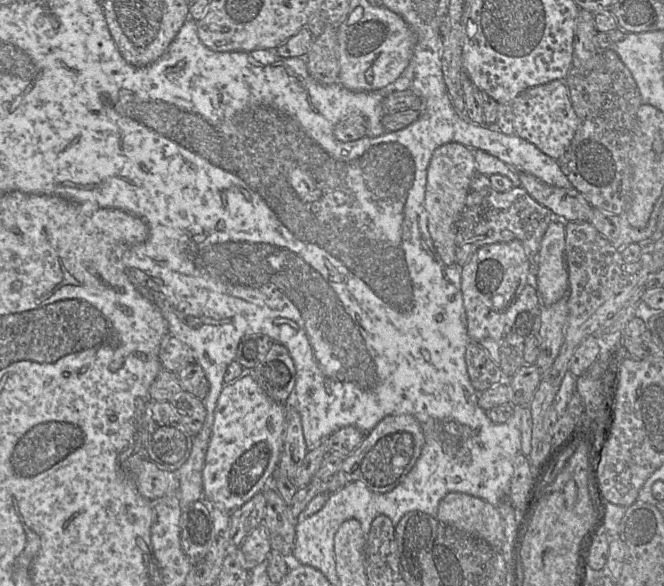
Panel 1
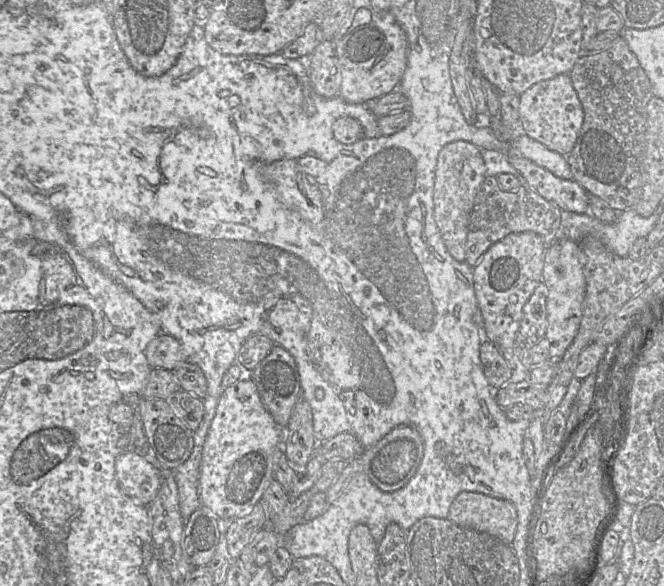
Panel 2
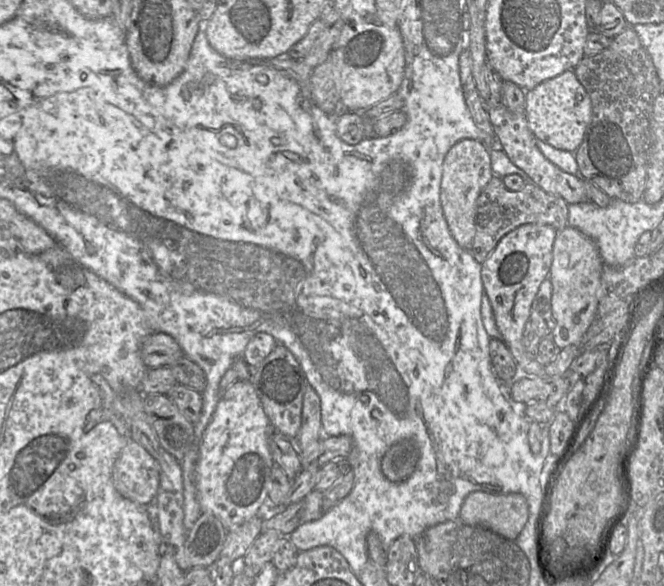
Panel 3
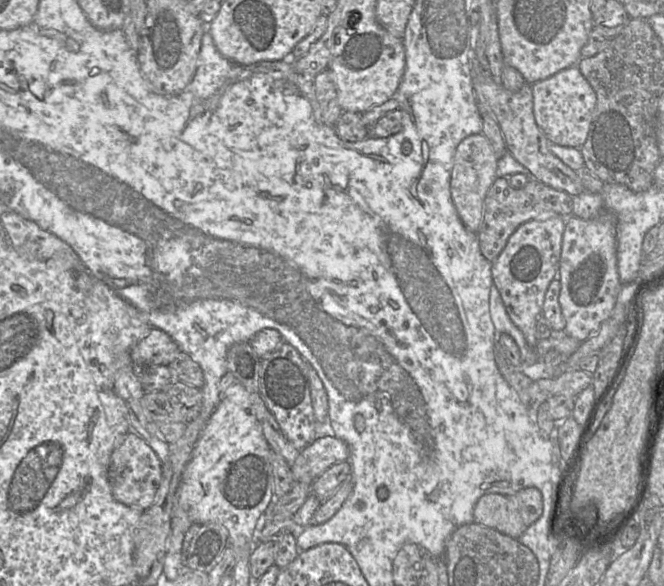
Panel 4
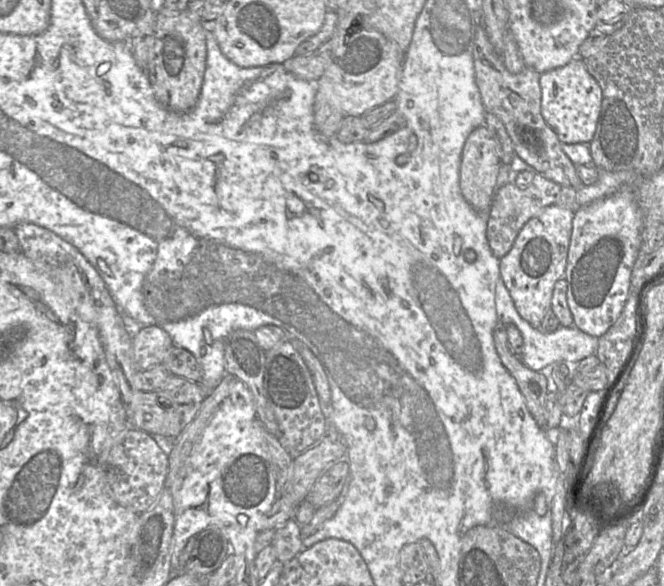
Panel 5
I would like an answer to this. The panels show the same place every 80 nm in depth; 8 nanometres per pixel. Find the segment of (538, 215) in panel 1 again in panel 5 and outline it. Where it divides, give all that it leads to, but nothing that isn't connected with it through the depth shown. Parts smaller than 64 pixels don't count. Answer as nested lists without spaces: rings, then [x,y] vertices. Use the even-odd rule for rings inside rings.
[[[534,173],[531,184],[526,188],[519,188],[513,182],[497,188],[487,211],[486,237],[493,255],[501,259],[512,248],[520,230],[542,209],[549,206],[559,206],[577,211],[577,189],[562,186],[544,178],[539,173]]]

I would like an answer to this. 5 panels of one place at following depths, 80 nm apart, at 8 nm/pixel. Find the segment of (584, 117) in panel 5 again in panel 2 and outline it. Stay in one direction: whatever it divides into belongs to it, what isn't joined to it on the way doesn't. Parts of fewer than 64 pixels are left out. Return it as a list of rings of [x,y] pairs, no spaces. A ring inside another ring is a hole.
[[[569,73],[532,85],[520,95],[520,122],[523,133],[548,149],[568,156],[573,150],[584,121],[584,111]]]

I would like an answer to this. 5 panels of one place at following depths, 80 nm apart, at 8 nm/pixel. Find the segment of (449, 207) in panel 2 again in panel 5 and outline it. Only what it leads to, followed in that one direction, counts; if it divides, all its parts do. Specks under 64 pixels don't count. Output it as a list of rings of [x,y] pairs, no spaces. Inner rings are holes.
[[[482,124],[468,136],[461,154],[459,187],[466,202],[477,212],[487,213],[497,190],[497,178],[501,167],[498,145],[488,128]]]

